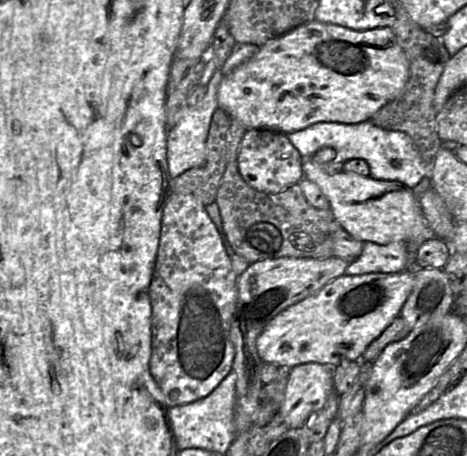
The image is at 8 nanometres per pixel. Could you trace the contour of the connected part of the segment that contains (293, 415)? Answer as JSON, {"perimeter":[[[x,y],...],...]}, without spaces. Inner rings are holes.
{"perimeter":[[[309,362],[290,368],[284,400],[279,413],[284,417],[290,428],[301,428],[307,419],[320,411],[329,395],[334,391],[333,367]]]}

